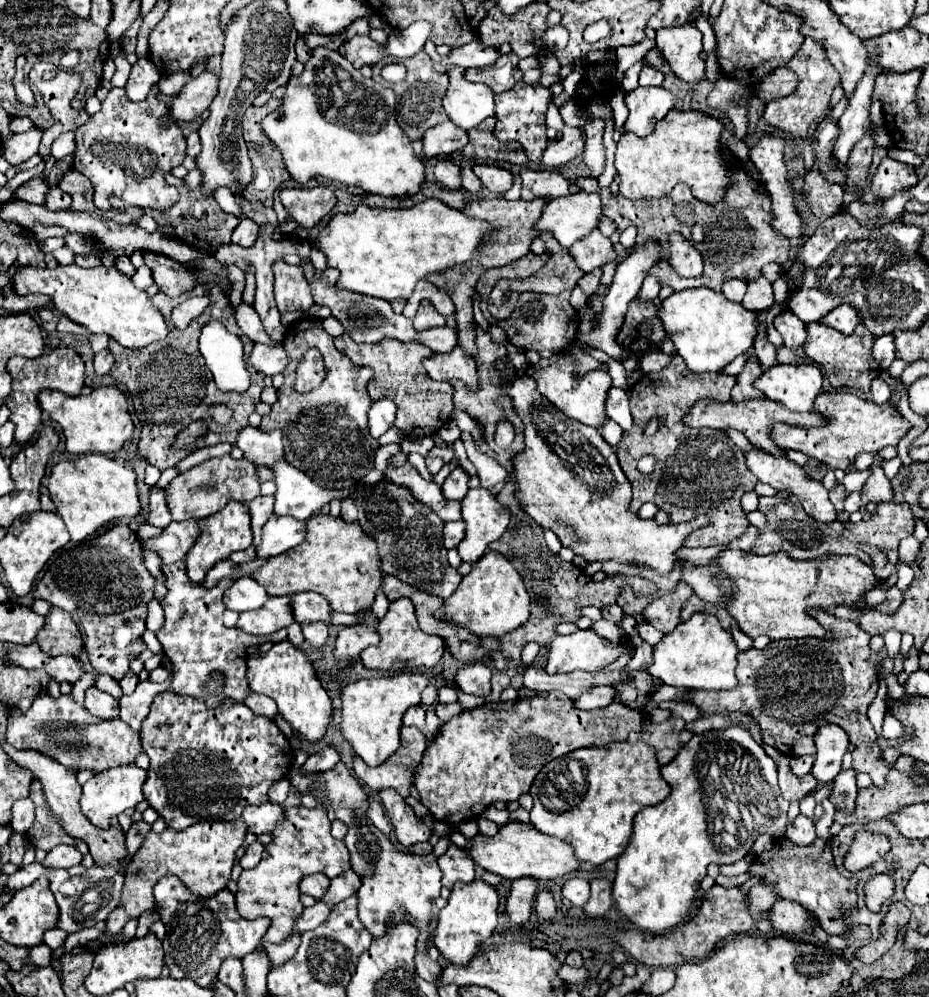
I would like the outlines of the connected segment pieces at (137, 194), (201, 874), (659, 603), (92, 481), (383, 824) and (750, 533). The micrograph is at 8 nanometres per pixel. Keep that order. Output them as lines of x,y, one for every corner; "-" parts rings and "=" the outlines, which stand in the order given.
158,85
143,102
131,102
123,88
111,88
101,110
75,130
77,154
73,166
93,182
95,198
109,200
115,196
137,208
153,210
169,210
177,202
177,188
165,182
165,174
183,162
185,136
177,124
161,126
161,116
165,118
167,110
=
241,818
233,821
201,822
197,826
191,826
189,830
183,830
181,834
169,828
161,834
149,832
145,842
129,862
129,870
125,872
121,902
105,920
107,924
105,934
115,938
113,940
115,944
125,944
125,940
121,938
123,926
127,924
129,918
137,918
141,916
141,912
155,908
153,886
163,876
177,876
191,894
201,898
211,898
219,890
227,888
233,860
235,860
235,850
245,844
245,834
247,834
247,826
245,822
241,822
=
683,582
677,584
677,590
669,596
663,596
655,602
651,602
645,610
643,616
661,632
671,632
677,624
679,624
679,610
683,606
683,602
691,596
689,586
685,586
=
87,454
55,464
47,480
47,490
73,542
85,540
113,520
129,520
141,514
135,472
101,454
=
369,798
369,818
371,818
371,822
373,822
389,840
393,840
393,828
391,828
391,824
389,824
389,818
385,816
383,806
381,806
377,800
373,800
373,798
=
749,526
749,530
743,534
743,538
741,538
741,540
737,540
735,548
741,548
741,550
749,552
749,550
751,550
751,546
755,544
755,540
757,540
757,534
759,534
759,530
757,530
755,526

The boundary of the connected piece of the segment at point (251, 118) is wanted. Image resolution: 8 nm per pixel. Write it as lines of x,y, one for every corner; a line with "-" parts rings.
271,98
263,108
251,106
251,108
245,112
245,116
243,116
243,138
245,138
245,142
247,142
249,158
251,158
251,162
253,162
253,180
247,184
247,188
245,188
245,192
243,192
243,196
245,196
249,202
253,202
253,200
261,200
261,202
263,202
263,198
273,198
277,186
279,186
281,182
289,180
289,172
285,170
281,150
267,138
267,134
265,134
263,128
261,128
263,118
265,118
269,112
277,110
279,106
281,106
281,100
279,100
279,98

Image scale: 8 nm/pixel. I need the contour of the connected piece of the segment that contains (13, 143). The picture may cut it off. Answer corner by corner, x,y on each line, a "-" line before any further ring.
33,126
27,132
21,134
13,134
9,140
5,140
1,144
1,156
11,164
11,166
19,166
25,160
29,160
33,154
37,154
39,142
41,142
41,128

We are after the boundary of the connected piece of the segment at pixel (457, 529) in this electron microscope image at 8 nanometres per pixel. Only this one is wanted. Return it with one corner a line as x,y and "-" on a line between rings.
459,520
459,522
445,522
443,536
445,536
445,546
447,548
455,548
465,536
465,522
463,520

